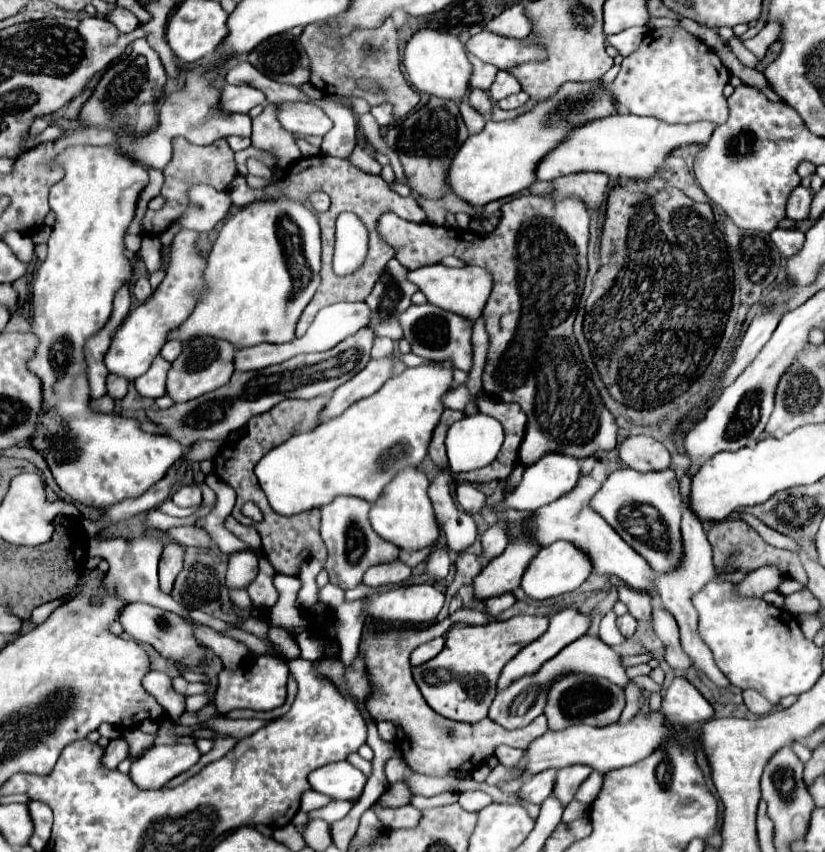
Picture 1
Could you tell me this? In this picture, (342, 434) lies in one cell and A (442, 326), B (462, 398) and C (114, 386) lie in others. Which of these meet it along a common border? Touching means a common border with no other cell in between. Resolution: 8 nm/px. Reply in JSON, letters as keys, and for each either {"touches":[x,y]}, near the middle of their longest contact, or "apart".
{"A":{"touches":[442,362]},"B":{"touches":[442,396]},"C":"apart"}

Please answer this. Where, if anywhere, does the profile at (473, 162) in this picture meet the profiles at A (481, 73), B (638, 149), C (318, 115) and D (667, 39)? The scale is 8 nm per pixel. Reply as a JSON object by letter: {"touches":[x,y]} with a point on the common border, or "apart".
{"A":"apart","B":{"touches":[564,138]},"C":"apart","D":{"touches":[610,94]}}

